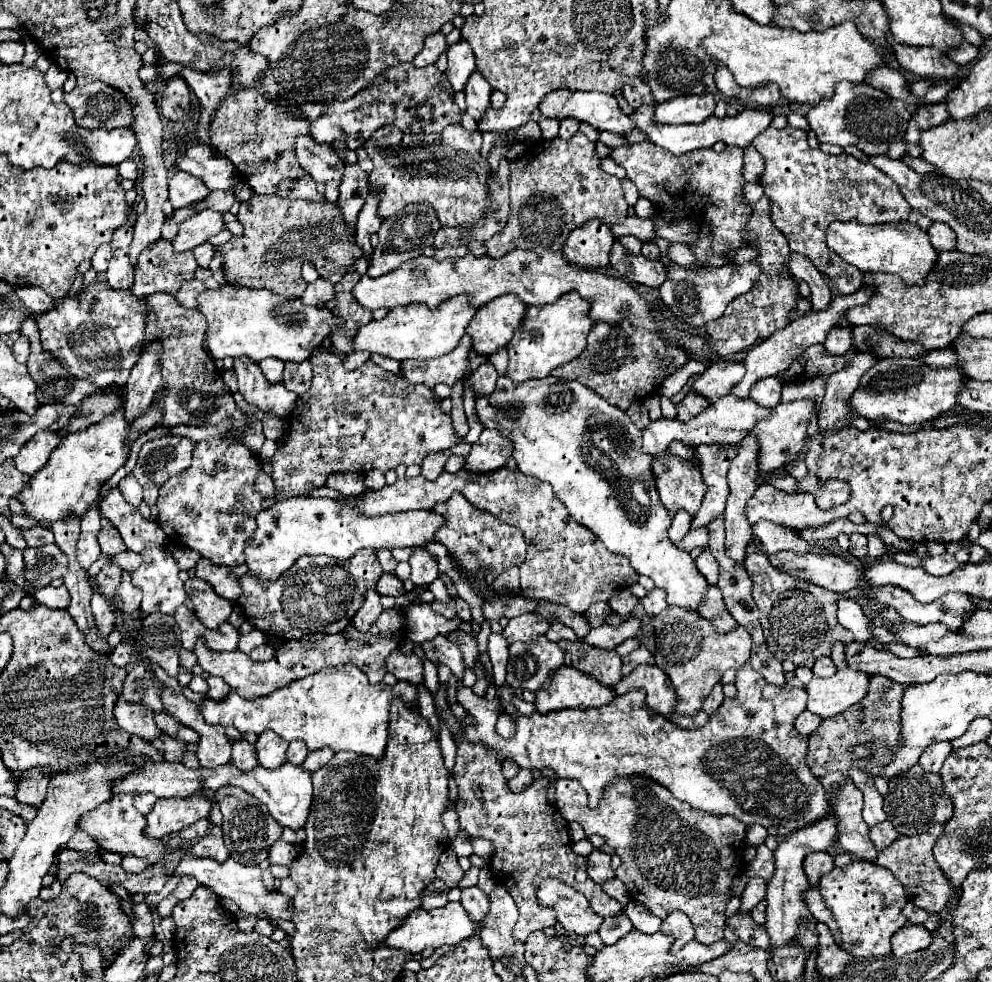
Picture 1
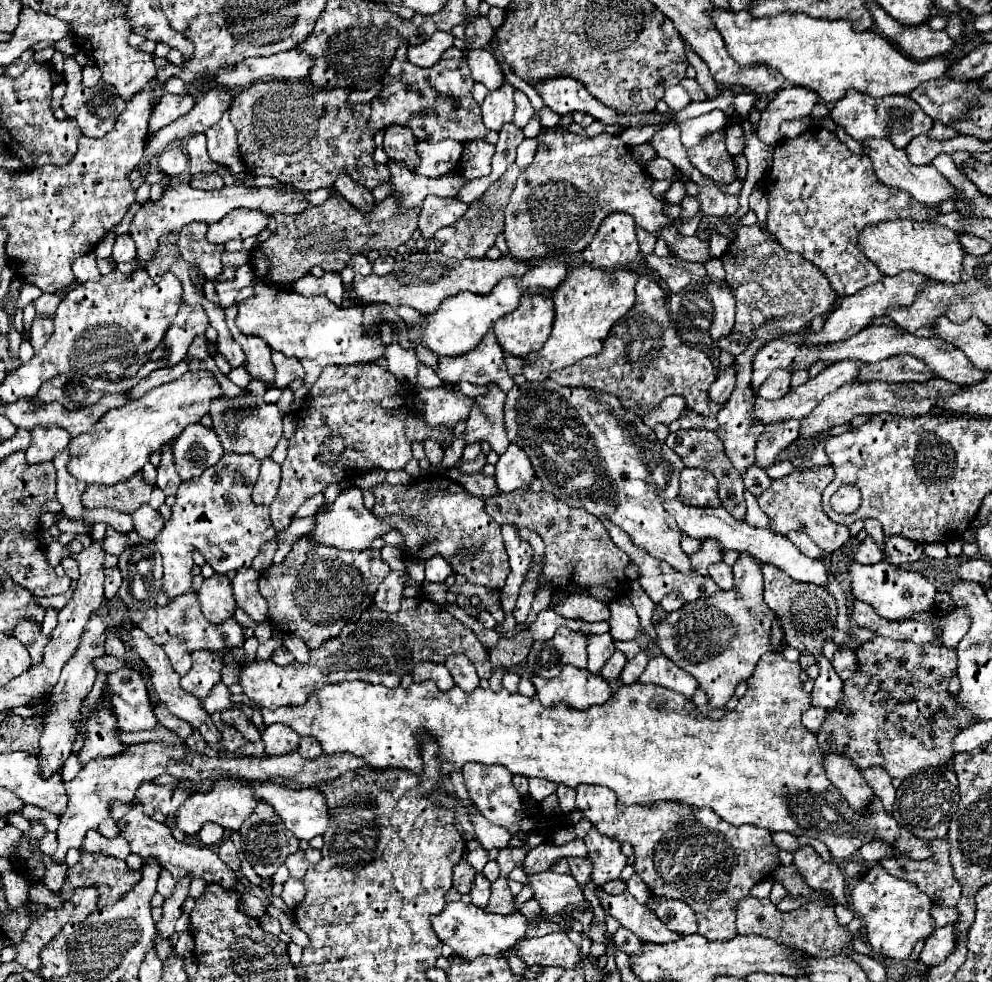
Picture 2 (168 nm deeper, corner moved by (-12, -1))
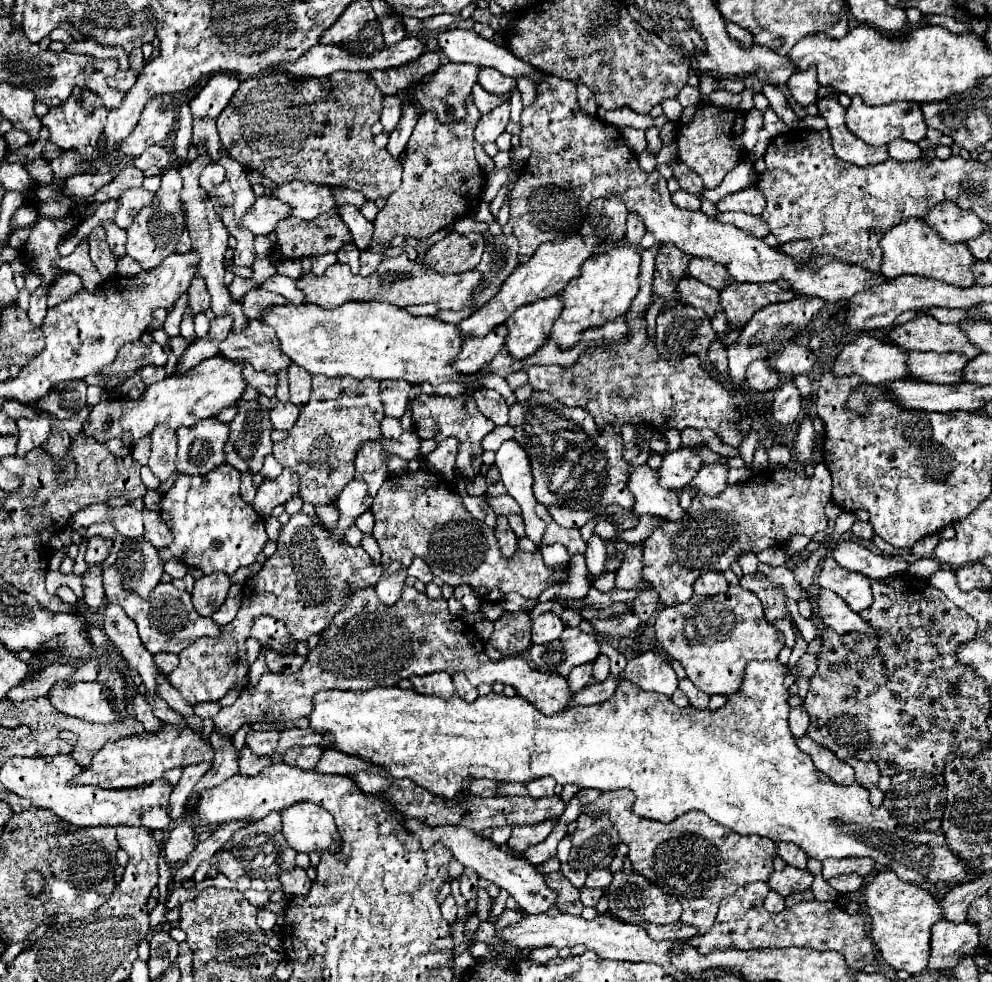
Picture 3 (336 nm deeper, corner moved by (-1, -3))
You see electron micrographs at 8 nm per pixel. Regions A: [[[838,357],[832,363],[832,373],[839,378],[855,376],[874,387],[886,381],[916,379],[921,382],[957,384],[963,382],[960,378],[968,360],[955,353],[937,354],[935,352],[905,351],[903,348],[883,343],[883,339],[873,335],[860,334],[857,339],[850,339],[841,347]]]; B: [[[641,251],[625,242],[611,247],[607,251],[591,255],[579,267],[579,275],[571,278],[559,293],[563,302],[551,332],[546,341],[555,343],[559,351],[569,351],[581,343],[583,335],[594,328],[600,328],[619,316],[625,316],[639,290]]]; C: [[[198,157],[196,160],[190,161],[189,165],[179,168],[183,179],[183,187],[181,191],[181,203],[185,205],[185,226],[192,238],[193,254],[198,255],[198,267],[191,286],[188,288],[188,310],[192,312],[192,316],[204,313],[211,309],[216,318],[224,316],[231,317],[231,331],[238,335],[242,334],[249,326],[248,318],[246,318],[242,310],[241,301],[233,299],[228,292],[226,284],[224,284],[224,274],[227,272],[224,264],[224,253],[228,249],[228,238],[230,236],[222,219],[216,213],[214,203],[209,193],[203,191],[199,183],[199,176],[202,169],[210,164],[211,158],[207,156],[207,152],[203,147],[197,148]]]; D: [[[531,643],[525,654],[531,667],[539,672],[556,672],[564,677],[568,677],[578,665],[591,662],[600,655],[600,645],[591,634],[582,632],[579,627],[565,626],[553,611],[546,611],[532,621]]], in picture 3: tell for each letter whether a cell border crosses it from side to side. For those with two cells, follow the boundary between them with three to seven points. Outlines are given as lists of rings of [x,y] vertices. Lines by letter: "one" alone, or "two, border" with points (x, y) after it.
A: two, border (906, 351), (905, 369), (911, 377)
B: one
C: two, border (195, 277), (201, 278), (204, 282), (206, 293), (210, 299), (210, 308)
D: two, border (565, 626), (555, 639), (547, 643), (532, 644)

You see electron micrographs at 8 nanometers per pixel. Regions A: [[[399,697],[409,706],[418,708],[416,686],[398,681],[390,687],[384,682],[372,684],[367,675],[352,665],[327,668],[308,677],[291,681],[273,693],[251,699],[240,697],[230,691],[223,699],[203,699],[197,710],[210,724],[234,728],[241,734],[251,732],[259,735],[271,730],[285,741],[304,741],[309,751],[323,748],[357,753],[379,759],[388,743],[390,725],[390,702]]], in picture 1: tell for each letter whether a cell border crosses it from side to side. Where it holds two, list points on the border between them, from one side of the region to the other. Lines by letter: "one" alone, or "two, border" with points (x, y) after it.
A: one

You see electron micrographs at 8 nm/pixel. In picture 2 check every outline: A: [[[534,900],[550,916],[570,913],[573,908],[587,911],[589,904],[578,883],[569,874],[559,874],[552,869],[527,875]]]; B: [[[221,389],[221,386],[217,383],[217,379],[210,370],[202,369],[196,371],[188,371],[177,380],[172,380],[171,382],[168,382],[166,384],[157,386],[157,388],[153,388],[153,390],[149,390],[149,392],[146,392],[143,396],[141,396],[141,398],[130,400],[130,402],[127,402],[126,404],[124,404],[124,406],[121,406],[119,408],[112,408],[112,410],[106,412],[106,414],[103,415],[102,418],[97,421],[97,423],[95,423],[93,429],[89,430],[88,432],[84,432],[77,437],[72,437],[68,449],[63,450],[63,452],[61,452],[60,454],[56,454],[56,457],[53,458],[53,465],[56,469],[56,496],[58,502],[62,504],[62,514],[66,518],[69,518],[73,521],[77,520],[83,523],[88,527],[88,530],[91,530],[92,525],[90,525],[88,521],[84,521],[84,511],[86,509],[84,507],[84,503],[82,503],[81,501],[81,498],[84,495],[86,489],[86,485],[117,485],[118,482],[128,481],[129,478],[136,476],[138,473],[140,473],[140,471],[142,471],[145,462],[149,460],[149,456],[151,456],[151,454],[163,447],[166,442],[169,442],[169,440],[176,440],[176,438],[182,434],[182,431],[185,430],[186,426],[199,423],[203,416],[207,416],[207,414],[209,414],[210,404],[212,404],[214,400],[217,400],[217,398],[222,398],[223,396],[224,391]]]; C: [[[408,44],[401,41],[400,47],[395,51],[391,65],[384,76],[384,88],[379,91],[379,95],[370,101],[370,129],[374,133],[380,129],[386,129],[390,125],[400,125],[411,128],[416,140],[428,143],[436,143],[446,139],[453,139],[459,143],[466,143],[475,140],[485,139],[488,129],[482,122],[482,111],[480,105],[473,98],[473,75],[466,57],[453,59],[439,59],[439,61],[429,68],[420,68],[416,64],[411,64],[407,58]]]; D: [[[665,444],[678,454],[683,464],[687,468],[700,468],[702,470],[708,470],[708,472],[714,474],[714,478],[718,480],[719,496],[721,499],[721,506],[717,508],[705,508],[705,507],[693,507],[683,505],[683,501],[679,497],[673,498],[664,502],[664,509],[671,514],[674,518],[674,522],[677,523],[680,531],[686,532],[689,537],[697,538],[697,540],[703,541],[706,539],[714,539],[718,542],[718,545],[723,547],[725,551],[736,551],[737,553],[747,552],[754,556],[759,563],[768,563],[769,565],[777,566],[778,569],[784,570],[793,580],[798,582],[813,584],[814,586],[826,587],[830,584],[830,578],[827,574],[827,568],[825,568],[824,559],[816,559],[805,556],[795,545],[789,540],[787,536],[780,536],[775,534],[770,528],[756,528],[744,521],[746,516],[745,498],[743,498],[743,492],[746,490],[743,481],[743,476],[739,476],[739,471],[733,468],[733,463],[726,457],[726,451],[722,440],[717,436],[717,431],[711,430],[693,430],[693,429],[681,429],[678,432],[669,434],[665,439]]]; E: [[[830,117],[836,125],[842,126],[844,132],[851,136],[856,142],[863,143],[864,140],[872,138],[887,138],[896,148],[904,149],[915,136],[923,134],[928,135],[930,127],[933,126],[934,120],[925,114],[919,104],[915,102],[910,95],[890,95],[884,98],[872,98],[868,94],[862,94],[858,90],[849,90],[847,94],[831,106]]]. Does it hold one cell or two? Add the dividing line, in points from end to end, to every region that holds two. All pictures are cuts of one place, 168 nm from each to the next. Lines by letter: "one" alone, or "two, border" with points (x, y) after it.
A: one
B: two, border (68, 448), (69, 459), (67, 469), (74, 477), (86, 484)
C: one
D: two, border (721, 506), (735, 518), (743, 521)
E: one

